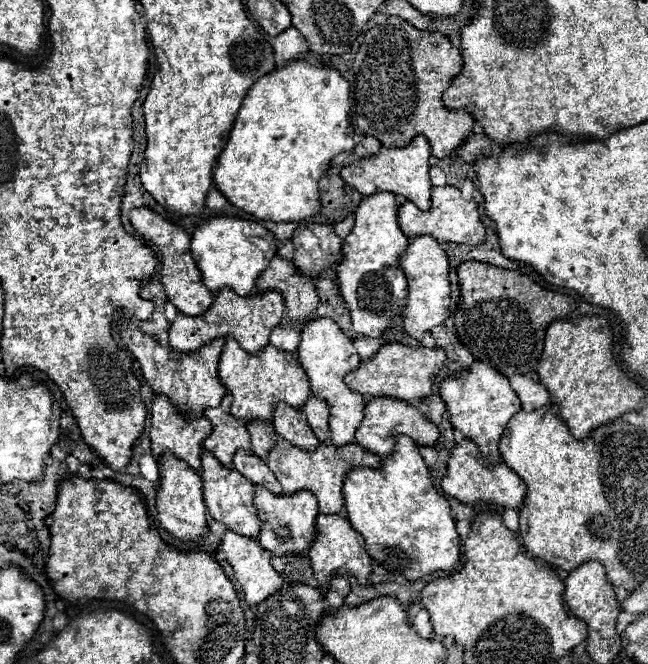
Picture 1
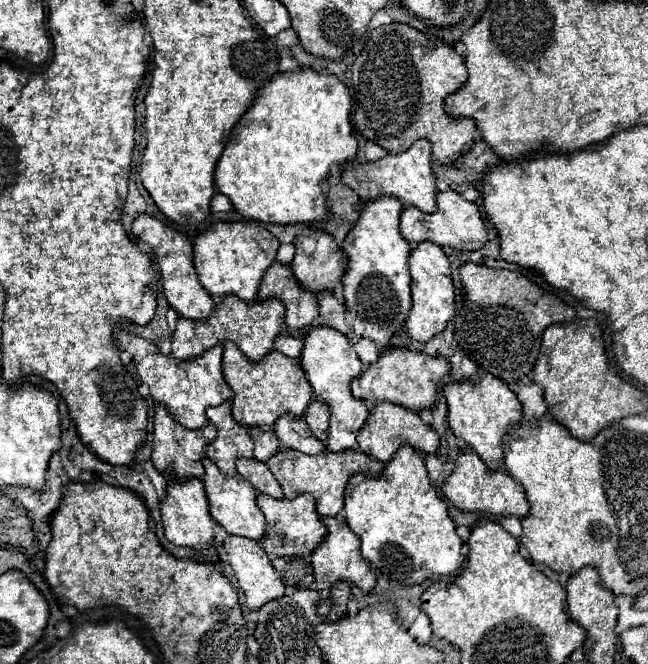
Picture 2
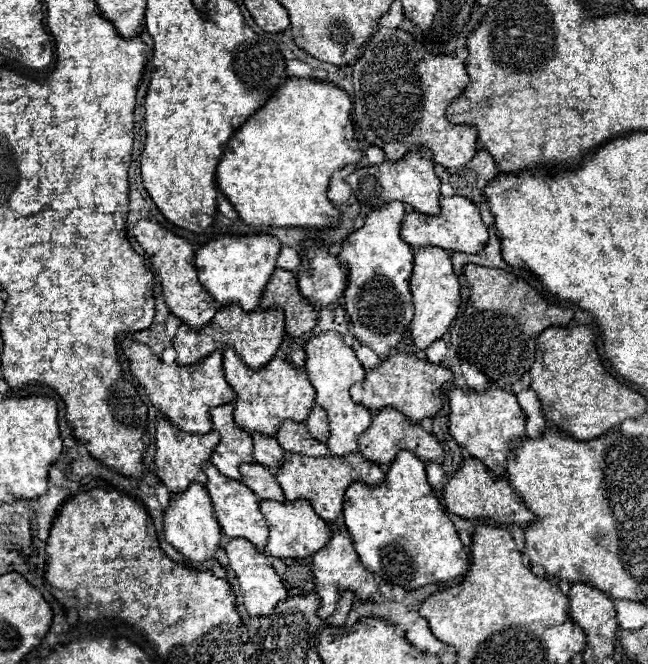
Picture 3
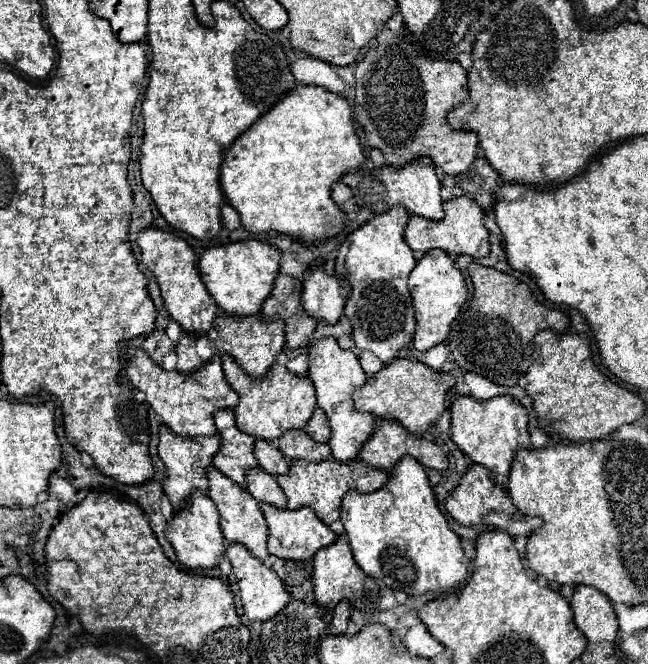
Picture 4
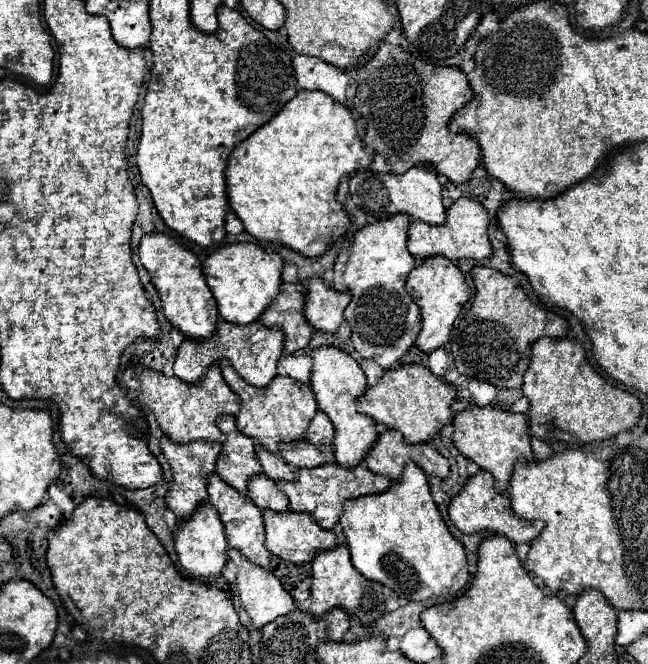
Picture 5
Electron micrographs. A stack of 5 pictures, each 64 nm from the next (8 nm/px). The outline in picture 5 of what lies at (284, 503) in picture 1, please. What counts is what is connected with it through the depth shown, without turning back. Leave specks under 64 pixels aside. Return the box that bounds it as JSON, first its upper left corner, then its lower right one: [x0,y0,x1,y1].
[264,510,338,562]

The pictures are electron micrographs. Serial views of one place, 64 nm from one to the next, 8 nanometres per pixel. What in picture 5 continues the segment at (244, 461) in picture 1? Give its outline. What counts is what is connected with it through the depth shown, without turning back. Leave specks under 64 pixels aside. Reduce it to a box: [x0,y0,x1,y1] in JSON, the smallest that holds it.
[248,474,288,512]

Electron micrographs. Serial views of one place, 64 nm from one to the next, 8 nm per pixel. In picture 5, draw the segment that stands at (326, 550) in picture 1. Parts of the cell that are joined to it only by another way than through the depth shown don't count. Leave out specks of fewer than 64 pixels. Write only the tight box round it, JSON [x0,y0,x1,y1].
[310,544,384,624]

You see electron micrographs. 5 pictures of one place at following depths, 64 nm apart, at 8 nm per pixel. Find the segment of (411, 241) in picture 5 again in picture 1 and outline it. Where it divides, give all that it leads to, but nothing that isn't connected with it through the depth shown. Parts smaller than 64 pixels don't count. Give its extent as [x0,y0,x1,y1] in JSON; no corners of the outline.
[398,186,486,246]

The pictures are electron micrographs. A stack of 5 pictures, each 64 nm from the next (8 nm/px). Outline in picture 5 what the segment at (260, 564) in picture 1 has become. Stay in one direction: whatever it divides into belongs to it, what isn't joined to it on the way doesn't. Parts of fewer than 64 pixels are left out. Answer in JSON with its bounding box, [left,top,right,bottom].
[228,548,296,628]

